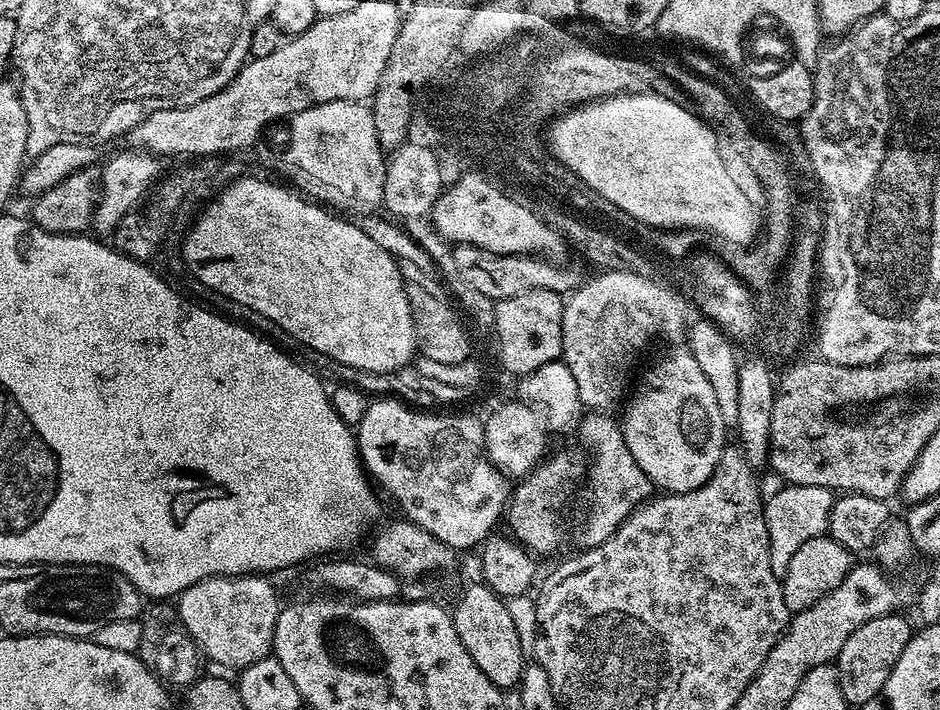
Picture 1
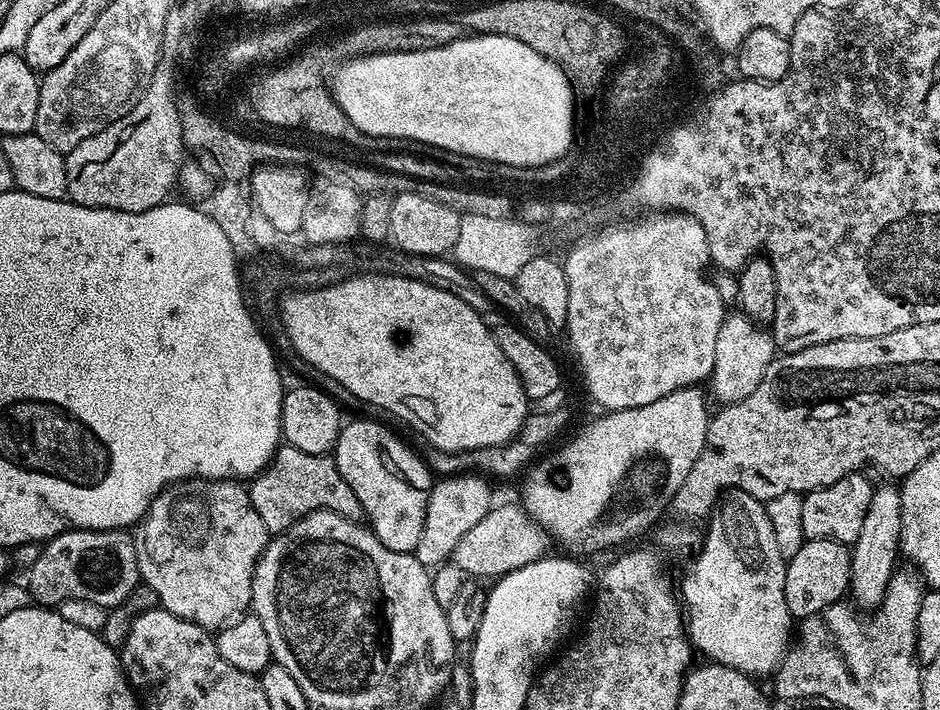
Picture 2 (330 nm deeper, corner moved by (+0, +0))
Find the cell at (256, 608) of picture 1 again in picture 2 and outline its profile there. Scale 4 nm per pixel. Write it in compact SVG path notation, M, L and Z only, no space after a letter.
M197 478L180 480L161 490L148 507L143 520L135 525L134 539L140 579L158 594L159 607L203 628L219 630L249 611L254 570L268 544L270 534L262 518L258 518L258 510L254 510L248 489L243 483L235 479Z

